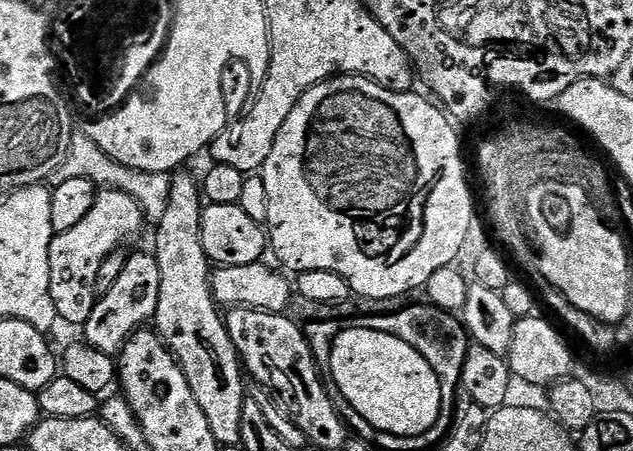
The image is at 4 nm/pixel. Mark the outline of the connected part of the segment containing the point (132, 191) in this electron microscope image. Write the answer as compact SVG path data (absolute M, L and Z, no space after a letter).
M86 133L73 134L70 149L66 153L66 161L57 169L54 179L56 183L74 181L74 177L86 177L86 181L95 183L97 188L110 191L121 191L126 197L134 197L144 211L144 218L149 224L155 225L162 221L162 216L170 205L170 187L172 175L162 173L146 173L138 169L130 169L118 161L111 159Z

